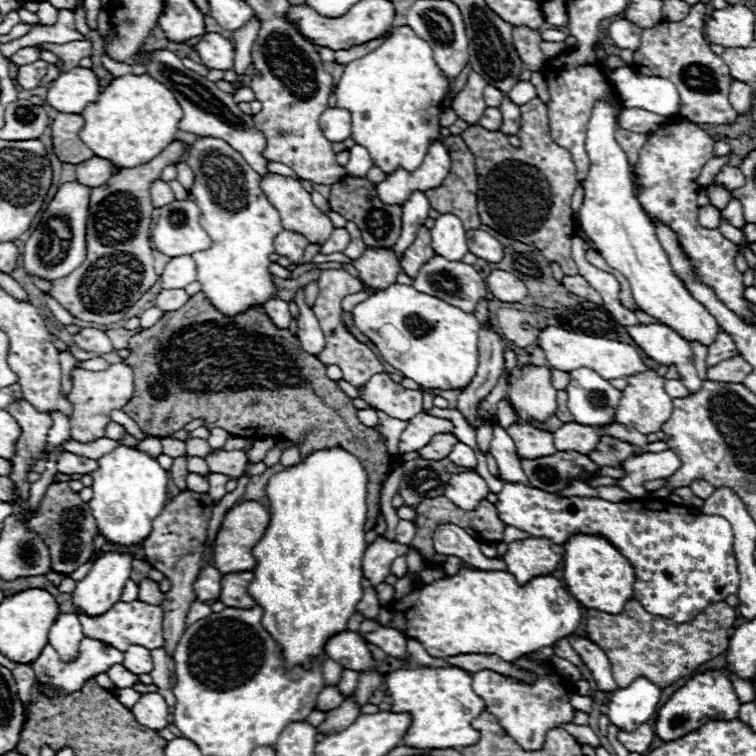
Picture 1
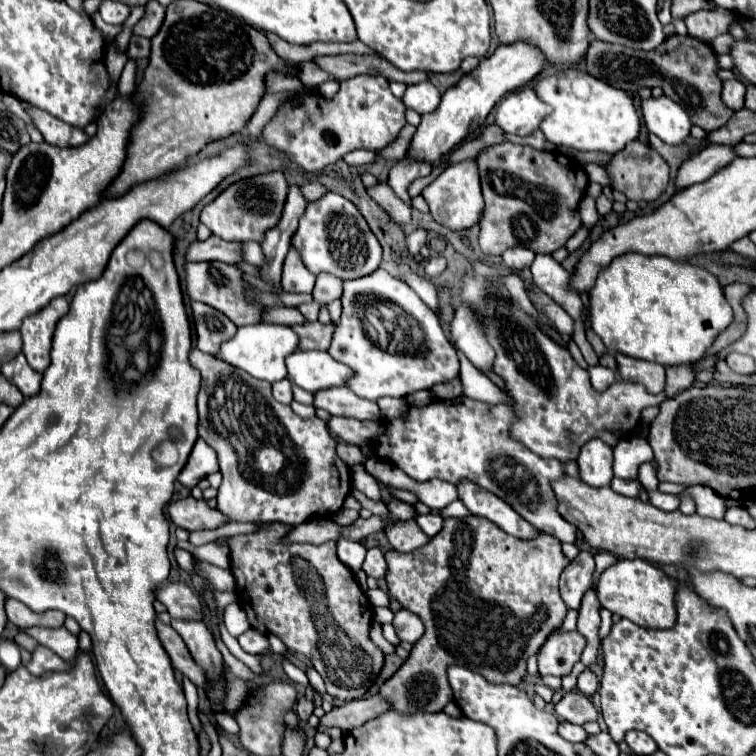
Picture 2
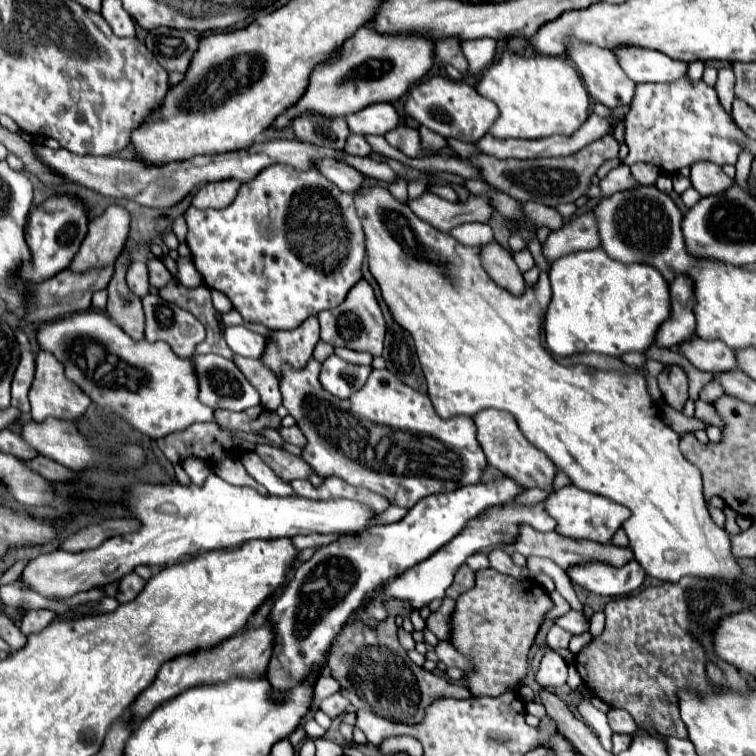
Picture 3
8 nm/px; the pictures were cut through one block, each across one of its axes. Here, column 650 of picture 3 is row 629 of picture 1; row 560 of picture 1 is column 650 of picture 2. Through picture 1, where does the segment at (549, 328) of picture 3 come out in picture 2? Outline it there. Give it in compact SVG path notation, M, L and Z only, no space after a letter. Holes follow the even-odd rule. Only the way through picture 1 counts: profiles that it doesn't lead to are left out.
M616 256L608 268L600 270L596 284L588 292L588 296L590 328L602 338L606 348L662 366L700 360L708 350L708 344L712 344L712 340L732 322L732 308L728 306L718 280L704 268L692 266L688 262L670 260L666 256Z

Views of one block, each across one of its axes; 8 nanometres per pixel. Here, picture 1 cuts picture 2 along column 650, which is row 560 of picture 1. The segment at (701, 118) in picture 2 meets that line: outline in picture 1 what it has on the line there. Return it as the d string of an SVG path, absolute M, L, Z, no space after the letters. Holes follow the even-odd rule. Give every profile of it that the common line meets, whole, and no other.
M68 482L50 484L38 514L30 520L30 528L44 540L50 550L50 564L54 572L72 574L78 566L86 564L94 552L94 538L98 534L96 520L86 502L80 500L78 492L72 492Z

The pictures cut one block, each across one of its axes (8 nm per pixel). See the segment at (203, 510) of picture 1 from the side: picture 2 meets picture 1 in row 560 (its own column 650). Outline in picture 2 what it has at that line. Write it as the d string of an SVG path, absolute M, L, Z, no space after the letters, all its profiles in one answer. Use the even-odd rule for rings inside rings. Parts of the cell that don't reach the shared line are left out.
M638 140L630 142L624 150L620 150L612 158L612 162L606 166L606 170L612 176L612 188L624 192L628 200L636 200L636 202L658 200L670 182L670 170L664 158L656 150L652 150L648 144L642 144Z

